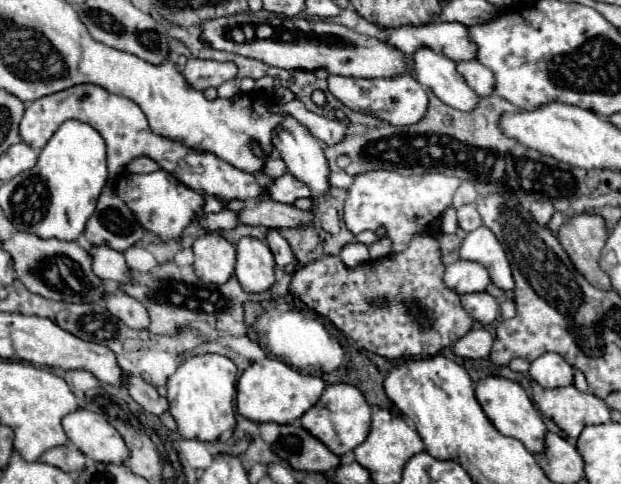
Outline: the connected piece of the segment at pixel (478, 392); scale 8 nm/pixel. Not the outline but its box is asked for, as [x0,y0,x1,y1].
[475,376,547,454]

